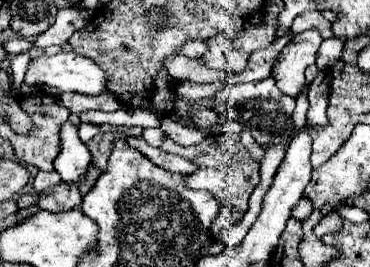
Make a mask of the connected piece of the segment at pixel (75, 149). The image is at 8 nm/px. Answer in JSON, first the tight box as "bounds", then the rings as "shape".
{"bounds":[54,124,92,182],"shape":[[[64,124],[60,130],[62,150],[54,160],[54,170],[60,174],[62,182],[78,182],[92,160],[88,146],[78,138],[78,128],[72,124]]]}

